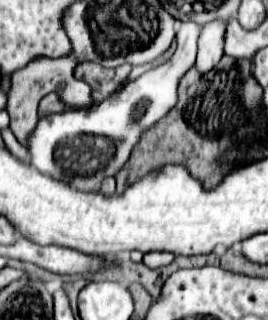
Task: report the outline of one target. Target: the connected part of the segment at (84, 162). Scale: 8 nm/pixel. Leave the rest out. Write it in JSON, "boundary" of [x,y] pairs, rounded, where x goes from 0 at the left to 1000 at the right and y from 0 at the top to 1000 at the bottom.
{"boundary":[[[672,66],[657,97],[664,153],[612,203],[545,222],[530,241],[485,253],[381,322],[351,322],[328,341],[254,341],[239,353],[201,353],[149,372],[142,397],[104,434],[104,472],[127,497],[127,522],[313,597],[366,591],[388,553],[433,547],[433,534],[485,491],[493,459],[515,447],[530,403],[575,391],[649,334],[664,253],[731,191],[746,97],[754,78],[724,66]]]}

